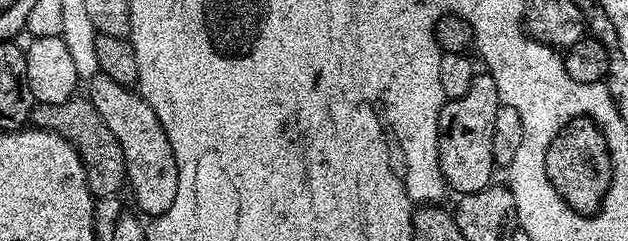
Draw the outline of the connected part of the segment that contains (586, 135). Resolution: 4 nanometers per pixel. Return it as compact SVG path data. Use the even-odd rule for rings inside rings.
M572 118L551 141L546 152L546 176L558 194L576 211L599 209L612 181L612 156L608 141L592 118Z

